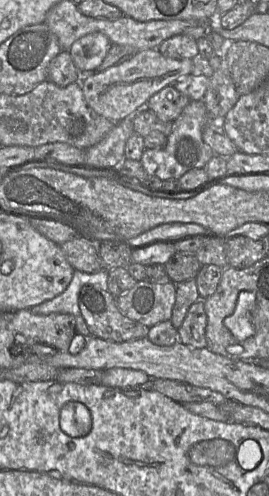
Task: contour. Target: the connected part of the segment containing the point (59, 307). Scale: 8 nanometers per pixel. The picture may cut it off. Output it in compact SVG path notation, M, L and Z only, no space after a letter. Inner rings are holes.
M101 269L95 273L85 273L74 270L73 277L68 287L58 296L32 307L33 314L48 315L51 313L71 314L80 316L78 296L84 285L99 286L102 290L108 290L108 271Z

